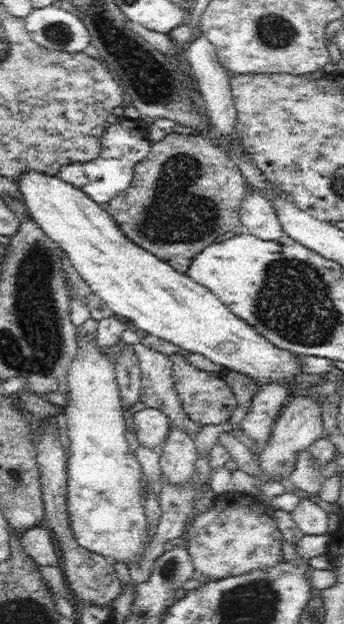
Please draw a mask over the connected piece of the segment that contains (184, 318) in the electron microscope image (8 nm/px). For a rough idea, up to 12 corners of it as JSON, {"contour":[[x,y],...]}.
{"contour":[[59,176],[17,184],[31,219],[138,329],[258,387],[300,356],[130,241]]}

